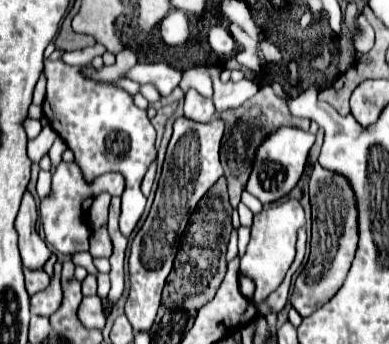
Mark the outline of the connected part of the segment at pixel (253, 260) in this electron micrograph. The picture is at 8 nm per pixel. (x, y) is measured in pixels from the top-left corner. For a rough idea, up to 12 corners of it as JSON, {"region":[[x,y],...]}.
{"region":[[284,198],[254,215],[240,274],[262,304],[295,258],[305,212]]}

